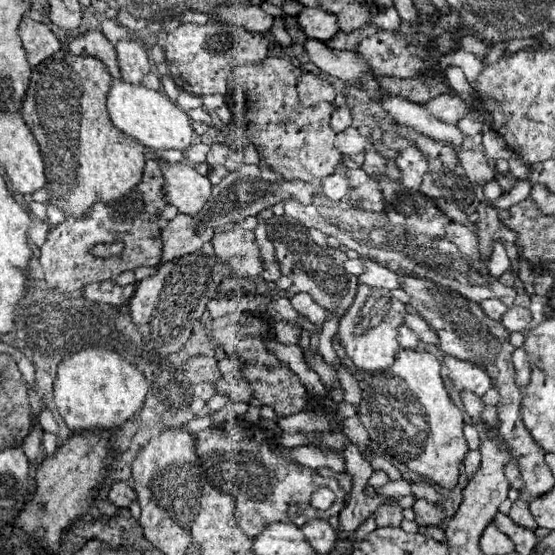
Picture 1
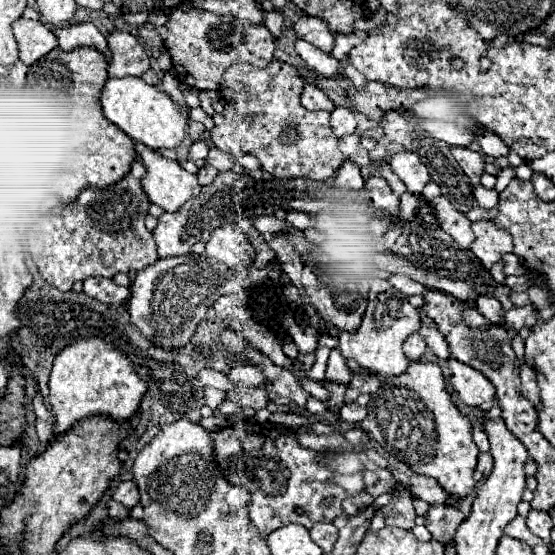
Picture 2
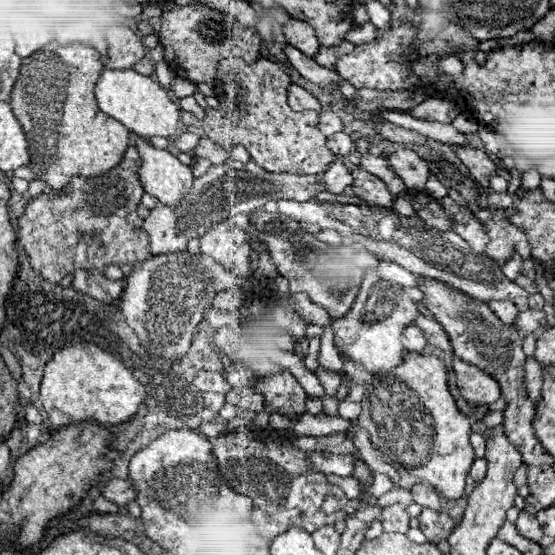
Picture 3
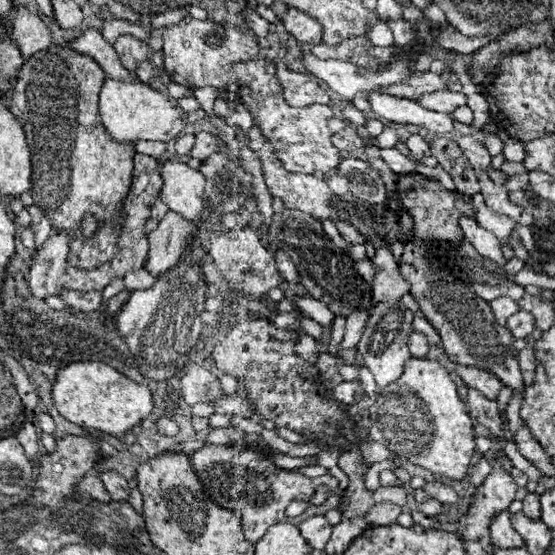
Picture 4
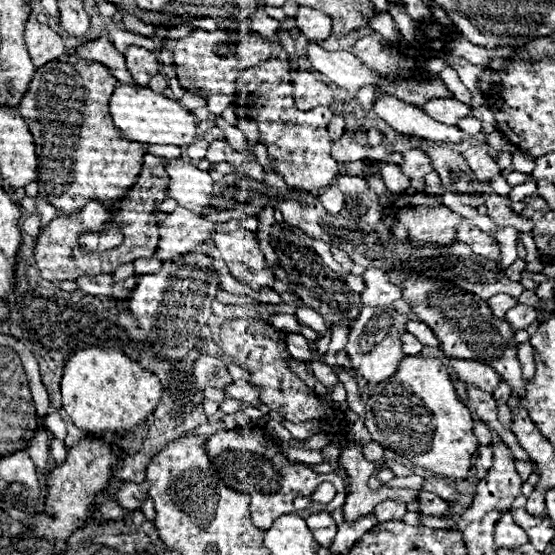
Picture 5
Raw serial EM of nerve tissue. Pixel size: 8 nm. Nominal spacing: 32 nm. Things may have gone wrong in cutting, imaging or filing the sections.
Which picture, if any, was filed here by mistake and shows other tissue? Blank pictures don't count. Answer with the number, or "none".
none

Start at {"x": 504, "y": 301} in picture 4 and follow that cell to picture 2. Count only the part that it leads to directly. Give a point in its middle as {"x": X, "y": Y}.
{"x": 490, "y": 308}

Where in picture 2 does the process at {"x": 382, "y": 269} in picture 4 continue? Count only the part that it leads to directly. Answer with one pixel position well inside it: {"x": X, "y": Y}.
{"x": 406, "y": 285}

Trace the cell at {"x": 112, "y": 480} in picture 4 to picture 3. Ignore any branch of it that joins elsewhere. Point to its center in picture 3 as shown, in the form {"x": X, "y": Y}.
{"x": 120, "y": 491}

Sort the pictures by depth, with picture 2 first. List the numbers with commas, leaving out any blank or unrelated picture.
2, 3, 1, 5, 4

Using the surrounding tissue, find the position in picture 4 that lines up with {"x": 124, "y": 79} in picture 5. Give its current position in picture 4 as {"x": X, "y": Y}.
{"x": 112, "y": 69}

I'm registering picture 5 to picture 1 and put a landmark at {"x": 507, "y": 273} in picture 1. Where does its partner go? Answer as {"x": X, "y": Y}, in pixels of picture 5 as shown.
{"x": 514, "y": 267}

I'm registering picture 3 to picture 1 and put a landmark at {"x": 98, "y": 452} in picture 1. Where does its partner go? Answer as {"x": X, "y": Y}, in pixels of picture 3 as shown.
{"x": 88, "y": 448}

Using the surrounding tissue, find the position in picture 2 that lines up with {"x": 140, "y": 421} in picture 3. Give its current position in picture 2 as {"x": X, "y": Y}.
{"x": 143, "y": 417}

